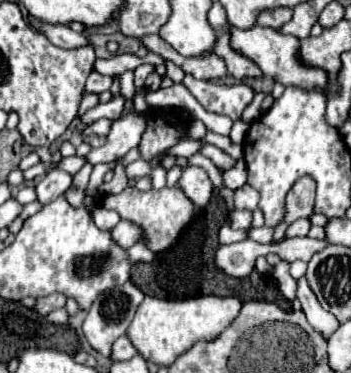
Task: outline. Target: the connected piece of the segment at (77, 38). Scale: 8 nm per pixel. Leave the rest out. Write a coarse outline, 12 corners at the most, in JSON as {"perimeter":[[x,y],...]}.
{"perimeter":[[32,16],[28,22],[60,48],[90,44],[84,32],[68,26],[44,24]]}

